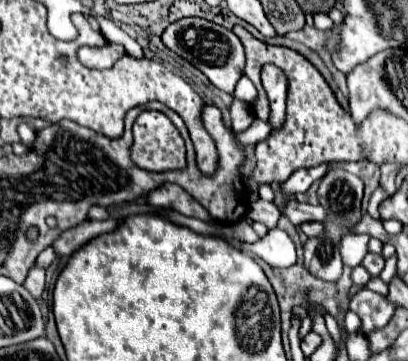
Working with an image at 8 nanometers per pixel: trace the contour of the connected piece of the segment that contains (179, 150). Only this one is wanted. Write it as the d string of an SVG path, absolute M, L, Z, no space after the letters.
M142 112L142 116L134 122L132 128L134 142L130 146L130 158L136 166L152 172L162 170L184 170L186 168L186 146L180 132L162 116L160 112Z

